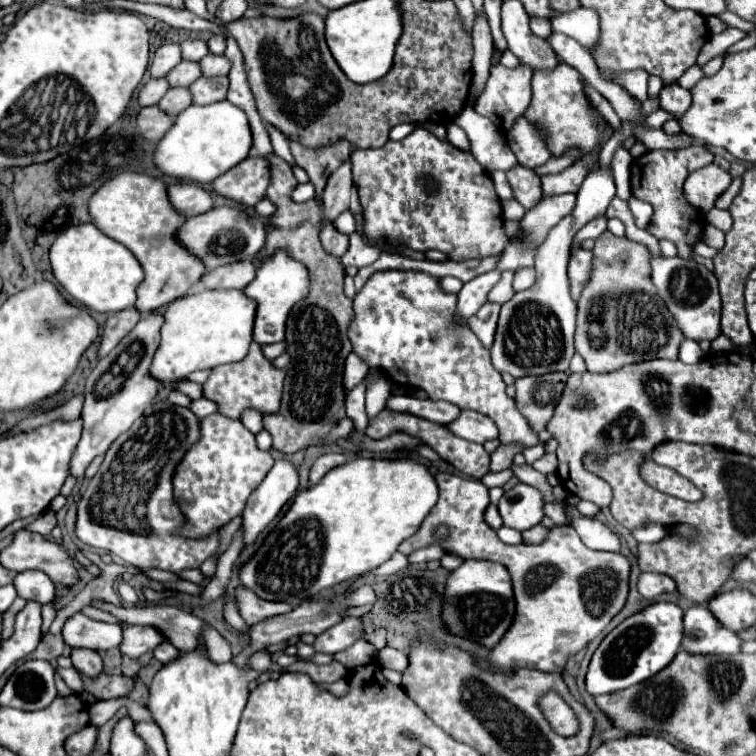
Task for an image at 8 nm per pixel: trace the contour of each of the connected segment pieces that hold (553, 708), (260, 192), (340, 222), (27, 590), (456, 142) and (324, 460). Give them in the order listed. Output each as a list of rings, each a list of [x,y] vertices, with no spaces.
[[[555,691],[541,695],[541,711],[545,719],[549,719],[549,725],[553,725],[553,729],[559,731],[559,735],[570,737],[577,733],[579,729],[577,717],[571,707],[565,701],[561,701],[559,695],[555,695]]]
[[[247,157],[237,167],[213,181],[215,191],[243,205],[257,205],[269,187],[269,161],[265,157]]]
[[[345,211],[345,213],[341,213],[335,221],[333,221],[333,227],[337,227],[337,231],[341,231],[341,233],[353,233],[355,231],[355,217],[353,217],[353,213],[351,211]]]
[[[23,571],[15,577],[13,585],[17,587],[19,597],[33,599],[41,605],[47,605],[55,599],[55,585],[43,571]]]
[[[455,123],[447,125],[447,139],[449,143],[453,143],[453,147],[461,147],[461,151],[469,151],[469,139],[465,131],[461,131]]]
[[[328,452],[324,455],[321,455],[315,463],[313,463],[313,467],[311,467],[311,475],[309,475],[309,481],[315,485],[315,483],[319,483],[323,477],[325,477],[325,473],[329,473],[329,469],[333,469],[333,467],[339,467],[341,463],[345,463],[349,457],[347,454],[341,452]]]

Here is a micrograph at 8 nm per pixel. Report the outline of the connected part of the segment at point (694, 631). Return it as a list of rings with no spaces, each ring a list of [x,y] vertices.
[[[691,607],[685,611],[685,635],[681,647],[693,655],[739,653],[741,639],[735,631],[723,627],[707,607]]]

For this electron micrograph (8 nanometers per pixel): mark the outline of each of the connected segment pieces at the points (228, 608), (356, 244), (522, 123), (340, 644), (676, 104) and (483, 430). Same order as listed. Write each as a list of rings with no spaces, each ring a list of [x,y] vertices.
[[[227,599],[224,605],[224,618],[236,630],[247,631],[250,627],[245,623],[232,600]]]
[[[353,233],[349,235],[349,249],[347,253],[339,259],[341,267],[367,267],[371,263],[375,263],[379,257],[379,249],[377,245],[369,243],[363,233]]]
[[[523,117],[517,119],[511,131],[507,131],[507,141],[523,167],[533,169],[551,159],[551,153],[543,143],[543,135]]]
[[[347,617],[339,625],[329,627],[329,631],[323,631],[321,635],[315,637],[313,649],[315,653],[329,653],[335,655],[347,647],[351,647],[361,635],[365,633],[363,621],[357,617]]]
[[[667,85],[659,93],[659,105],[665,111],[673,113],[675,119],[677,119],[677,117],[681,117],[681,113],[685,113],[689,109],[689,105],[691,105],[691,93],[687,89],[679,87],[679,85]]]
[[[463,411],[459,419],[449,423],[447,427],[451,429],[453,435],[467,441],[475,441],[475,443],[485,443],[499,437],[497,425],[489,417],[475,411]]]

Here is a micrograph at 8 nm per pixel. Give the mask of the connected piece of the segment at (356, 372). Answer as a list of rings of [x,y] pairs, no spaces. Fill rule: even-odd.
[[[351,353],[347,357],[347,361],[345,361],[345,395],[363,381],[367,371],[369,371],[369,367],[355,353]]]

